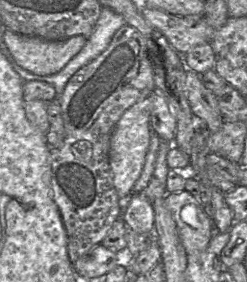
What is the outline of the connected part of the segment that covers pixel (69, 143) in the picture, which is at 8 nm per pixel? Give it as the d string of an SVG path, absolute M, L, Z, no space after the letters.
M129 24L121 26L113 35L108 47L96 59L81 67L74 75L72 75L68 80L63 93L57 97L64 122L65 138L62 147L51 150L50 152L51 191L53 200L59 209L67 233L67 252L72 264L95 246L101 244L114 221L120 217L119 197L113 184L113 176L109 165L110 137L122 114L135 103L147 98L155 89L153 70L147 56L147 41L148 40L135 27Z

